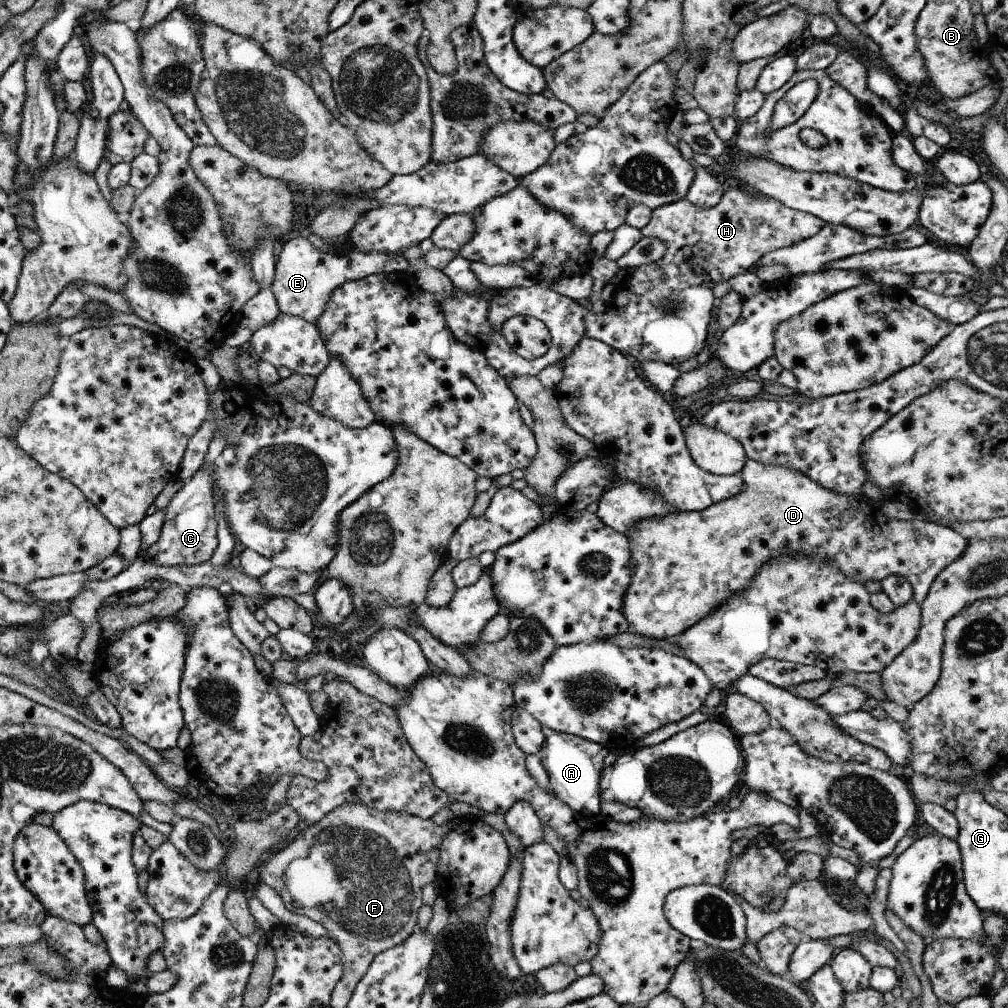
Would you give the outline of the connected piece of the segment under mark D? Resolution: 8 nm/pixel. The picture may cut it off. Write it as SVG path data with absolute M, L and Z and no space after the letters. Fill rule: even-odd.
M748 459L740 476L746 487L734 497L701 512L671 511L662 517L641 519L627 529L625 536L633 573L621 612L630 633L658 641L684 633L732 593L747 587L762 564L784 553L804 553L832 561L842 573L862 585L867 581L882 581L889 575L904 576L913 587L913 598L921 604L938 574L962 556L970 544L952 527L930 523L924 518L910 521L889 518L863 494L839 496L810 481L802 472L784 466L764 465Z

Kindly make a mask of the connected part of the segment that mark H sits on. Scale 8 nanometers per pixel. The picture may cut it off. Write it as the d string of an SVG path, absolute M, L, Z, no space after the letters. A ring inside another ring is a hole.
M732 184L725 188L721 200L714 207L698 207L690 203L686 197L660 206L653 211L651 222L641 232L644 237L658 238L667 245L667 258L661 261L667 264L667 271L660 272L656 264L643 265L637 269L637 275L629 279L624 278L625 283L606 304L603 313L586 312L583 317L585 336L604 342L637 364L659 361L677 365L690 358L703 358L706 352L708 325L714 308L714 286L753 270L759 265L762 256L768 252L790 247L815 236L825 224L816 216L790 209L774 198L760 193L749 193ZM683 261L690 266L684 274L679 271L679 265Z

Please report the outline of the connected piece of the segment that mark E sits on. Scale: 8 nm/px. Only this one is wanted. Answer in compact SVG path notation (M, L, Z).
M292 237L283 242L275 263L275 276L270 286L282 313L302 317L316 323L326 311L330 296L345 283L361 280L375 273L407 272L409 263L400 254L364 253L357 249L346 256L336 252L319 252L303 237Z

